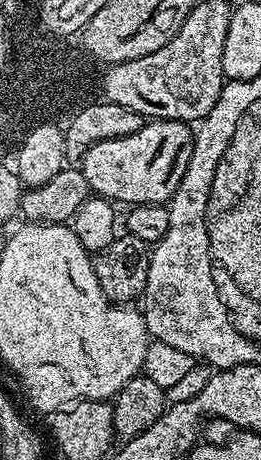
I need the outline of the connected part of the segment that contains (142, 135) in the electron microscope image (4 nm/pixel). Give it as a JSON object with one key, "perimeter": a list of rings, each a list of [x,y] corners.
{"perimeter":[[[153,119],[131,135],[112,137],[106,141],[95,143],[81,158],[79,168],[81,174],[85,176],[90,190],[98,197],[107,197],[114,203],[122,201],[125,207],[165,205],[175,195],[175,191],[187,171],[187,163],[191,161],[194,136],[194,130],[184,121]]]}

